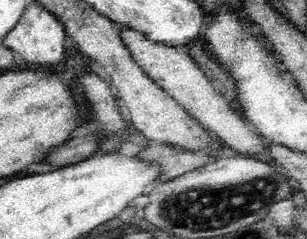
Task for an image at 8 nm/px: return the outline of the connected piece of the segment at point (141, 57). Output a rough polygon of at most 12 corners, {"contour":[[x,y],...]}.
{"contour":[[127,28],[138,65],[229,153],[266,146],[179,46]]}

